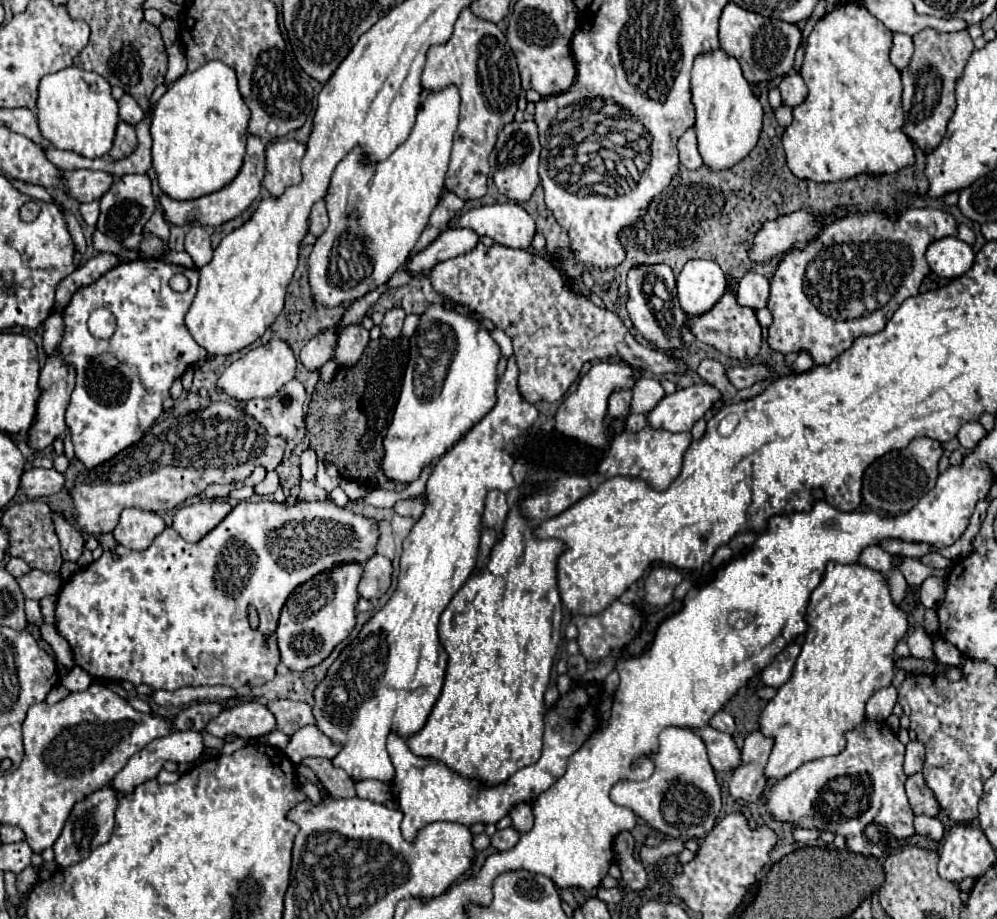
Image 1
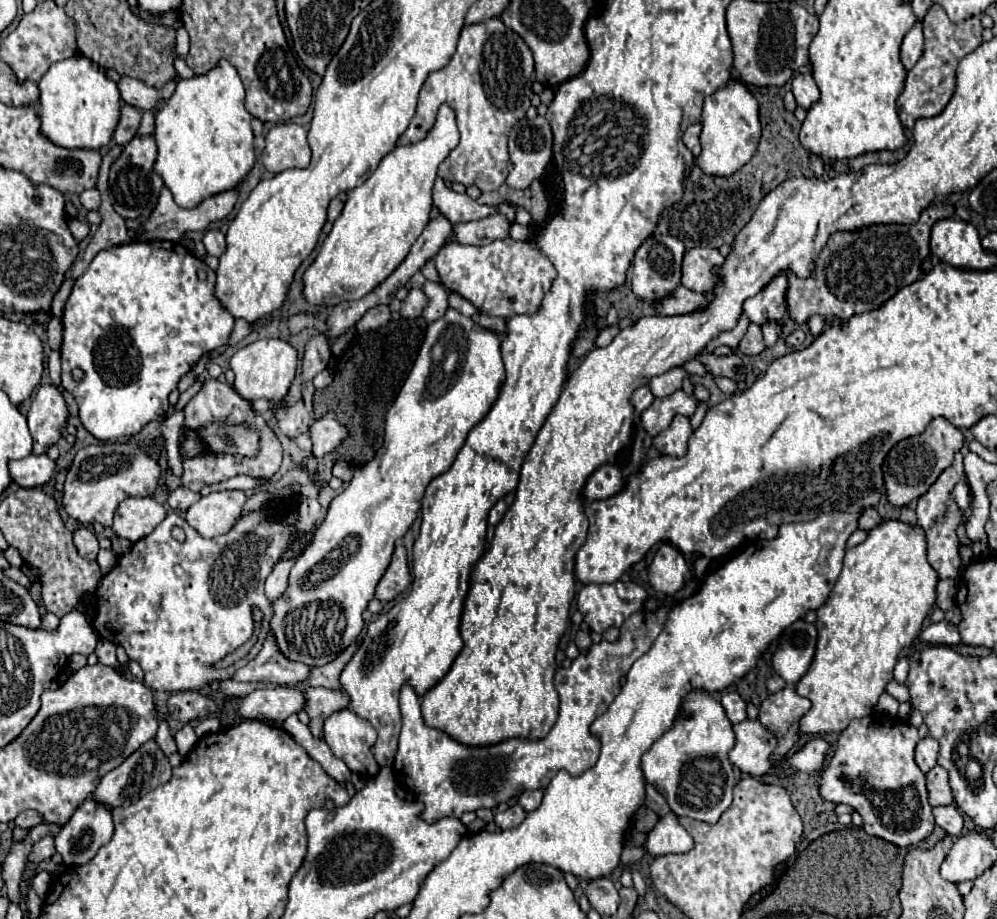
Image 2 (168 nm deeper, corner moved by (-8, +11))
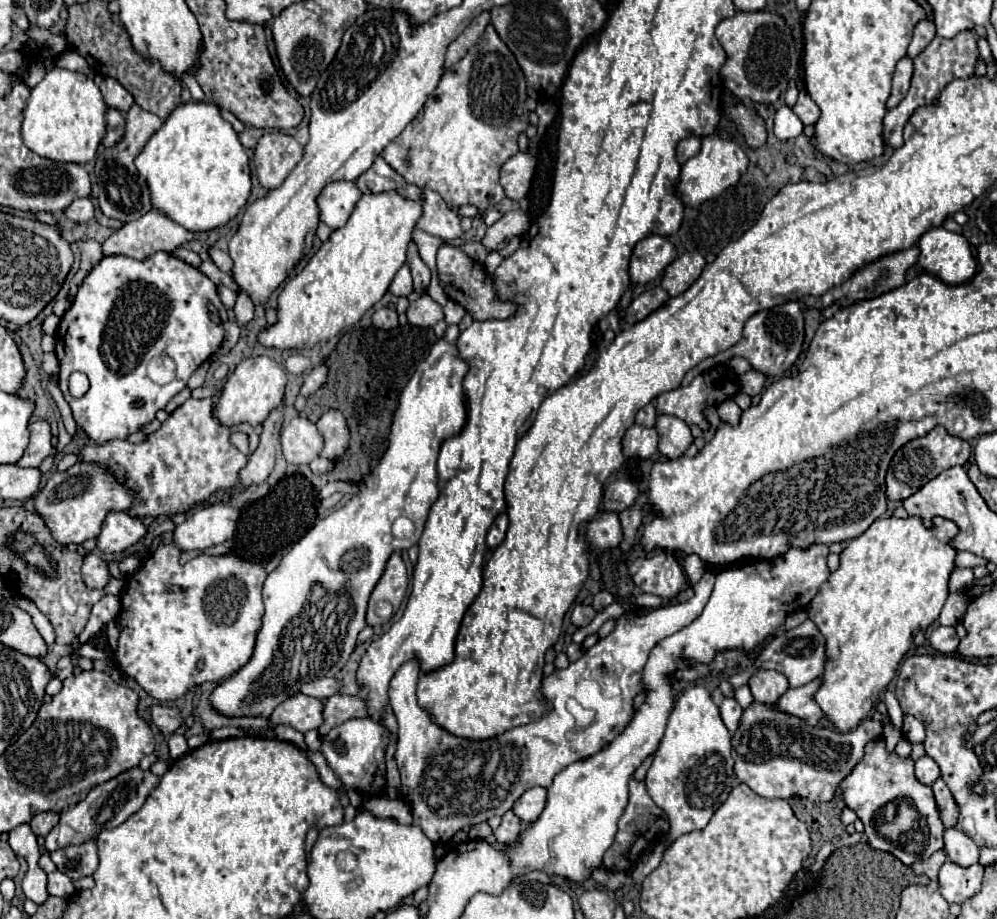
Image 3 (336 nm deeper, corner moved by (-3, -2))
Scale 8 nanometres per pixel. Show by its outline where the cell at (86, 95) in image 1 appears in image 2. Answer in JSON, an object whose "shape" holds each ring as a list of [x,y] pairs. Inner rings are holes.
{"shape":[[[74,55],[54,63],[38,87],[42,133],[52,143],[68,149],[100,149],[110,143],[120,119],[120,91],[90,59]]]}

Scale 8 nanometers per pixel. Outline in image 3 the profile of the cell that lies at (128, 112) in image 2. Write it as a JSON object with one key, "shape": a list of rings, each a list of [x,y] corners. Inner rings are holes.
{"shape":[[[107,108],[105,120],[107,120],[107,128],[105,128],[105,136],[103,136],[103,146],[113,146],[113,142],[119,142],[123,138],[125,116],[123,116],[123,112],[119,112],[115,108]]]}

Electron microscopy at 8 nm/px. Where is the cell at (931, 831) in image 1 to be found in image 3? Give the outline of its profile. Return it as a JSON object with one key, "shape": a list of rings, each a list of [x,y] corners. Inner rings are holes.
{"shape":[[[957,828],[945,830],[945,852],[951,858],[951,862],[955,862],[963,868],[977,864],[977,860],[979,860],[979,846]]]}

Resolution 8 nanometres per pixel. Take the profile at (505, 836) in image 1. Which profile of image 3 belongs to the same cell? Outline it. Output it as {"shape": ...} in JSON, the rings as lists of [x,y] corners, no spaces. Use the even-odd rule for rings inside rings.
{"shape":[[[509,810],[503,814],[501,826],[493,834],[495,834],[497,842],[501,842],[501,844],[515,844],[521,834],[521,820],[515,816],[513,810]]]}

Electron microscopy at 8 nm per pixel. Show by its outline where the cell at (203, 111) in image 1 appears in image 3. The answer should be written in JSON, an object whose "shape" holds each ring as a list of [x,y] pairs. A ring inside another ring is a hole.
{"shape":[[[209,102],[179,104],[163,126],[147,140],[139,156],[135,158],[137,170],[147,178],[151,204],[175,224],[189,232],[211,232],[233,220],[251,196],[251,170],[249,158],[229,122],[219,114],[219,108]]]}

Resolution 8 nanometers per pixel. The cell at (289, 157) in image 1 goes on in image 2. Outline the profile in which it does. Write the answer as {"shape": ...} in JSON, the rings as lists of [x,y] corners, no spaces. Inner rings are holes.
{"shape":[[[296,123],[274,125],[266,135],[262,163],[272,175],[278,175],[286,169],[308,167],[310,147],[306,141],[306,129]]]}

